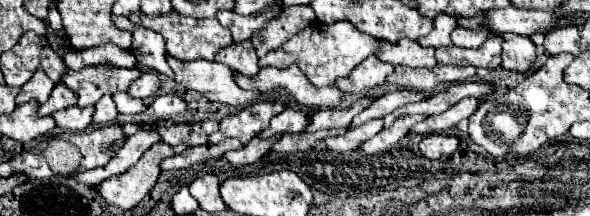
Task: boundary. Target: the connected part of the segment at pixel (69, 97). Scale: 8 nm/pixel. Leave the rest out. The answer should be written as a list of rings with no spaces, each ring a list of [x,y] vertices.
[[[55,84],[49,100],[39,106],[39,114],[41,116],[51,116],[53,112],[75,106],[75,104],[77,104],[77,94],[71,88],[67,88],[65,84]]]

